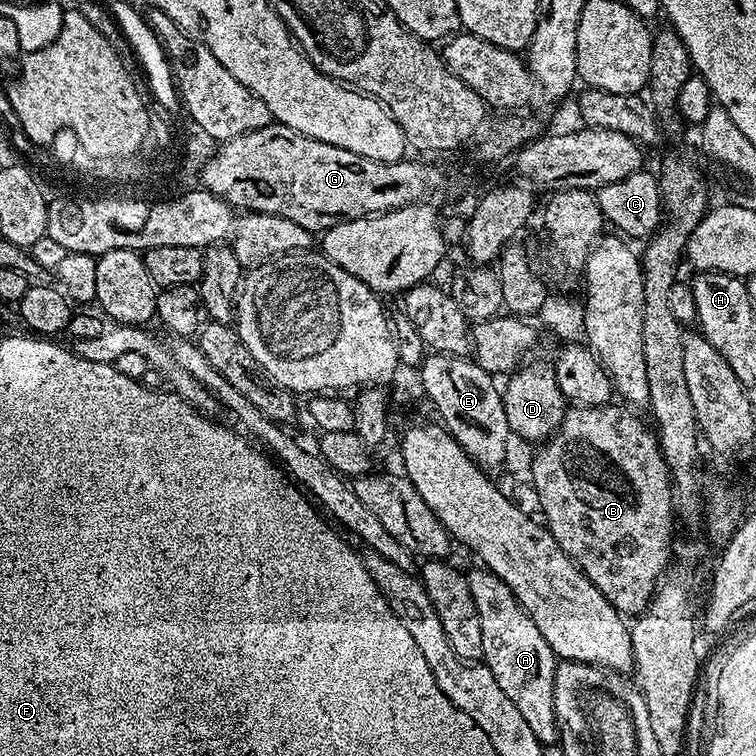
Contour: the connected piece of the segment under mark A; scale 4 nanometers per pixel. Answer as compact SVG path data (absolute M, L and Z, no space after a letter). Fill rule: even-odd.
M483 566L469 571L467 578L474 606L478 610L478 626L482 626L483 663L488 665L498 686L505 691L506 698L521 712L525 725L534 726L536 738L541 744L553 747L559 741L554 710L554 676L558 657L502 578Z

